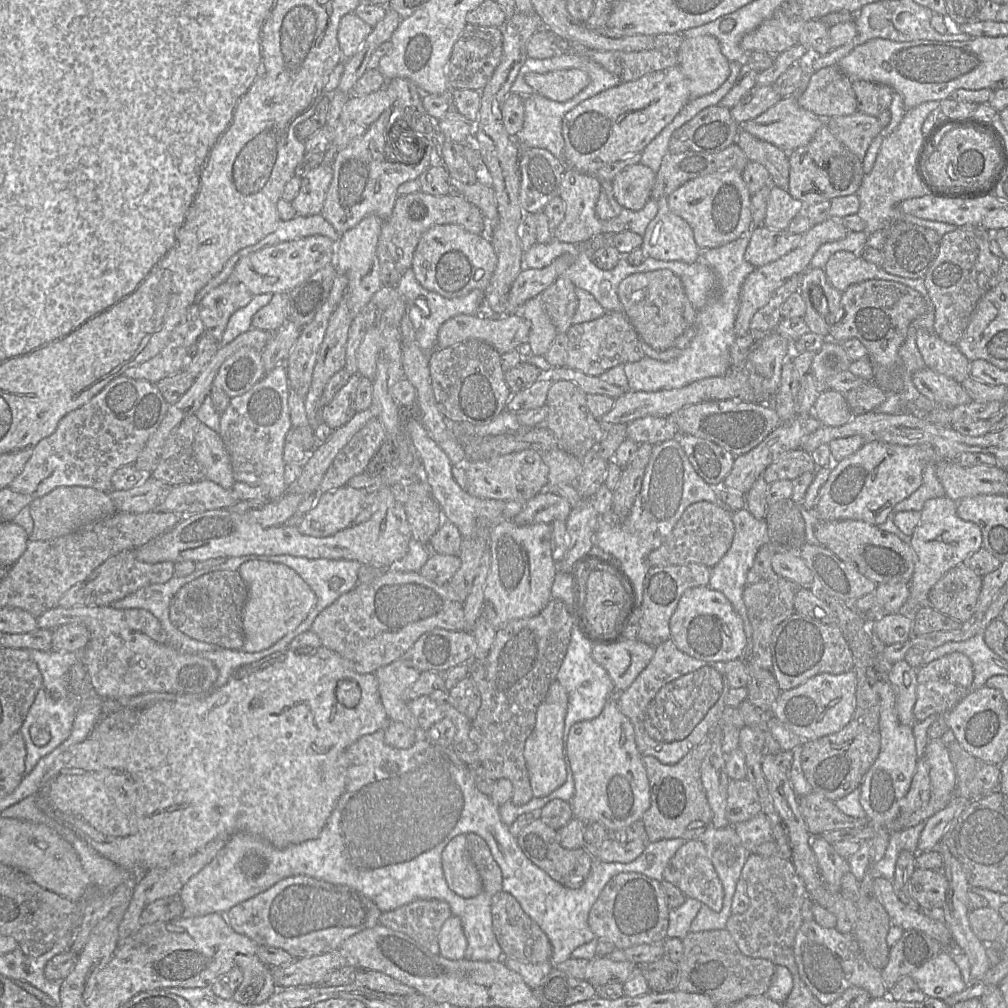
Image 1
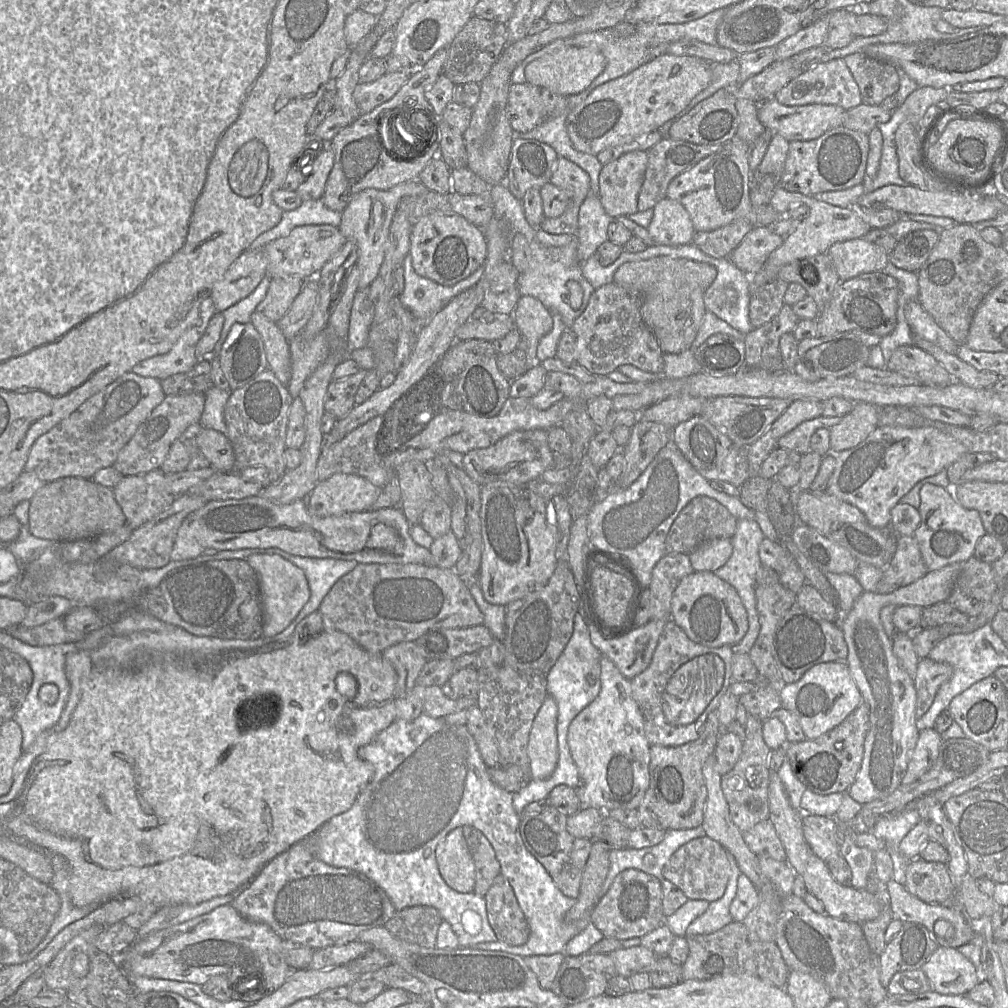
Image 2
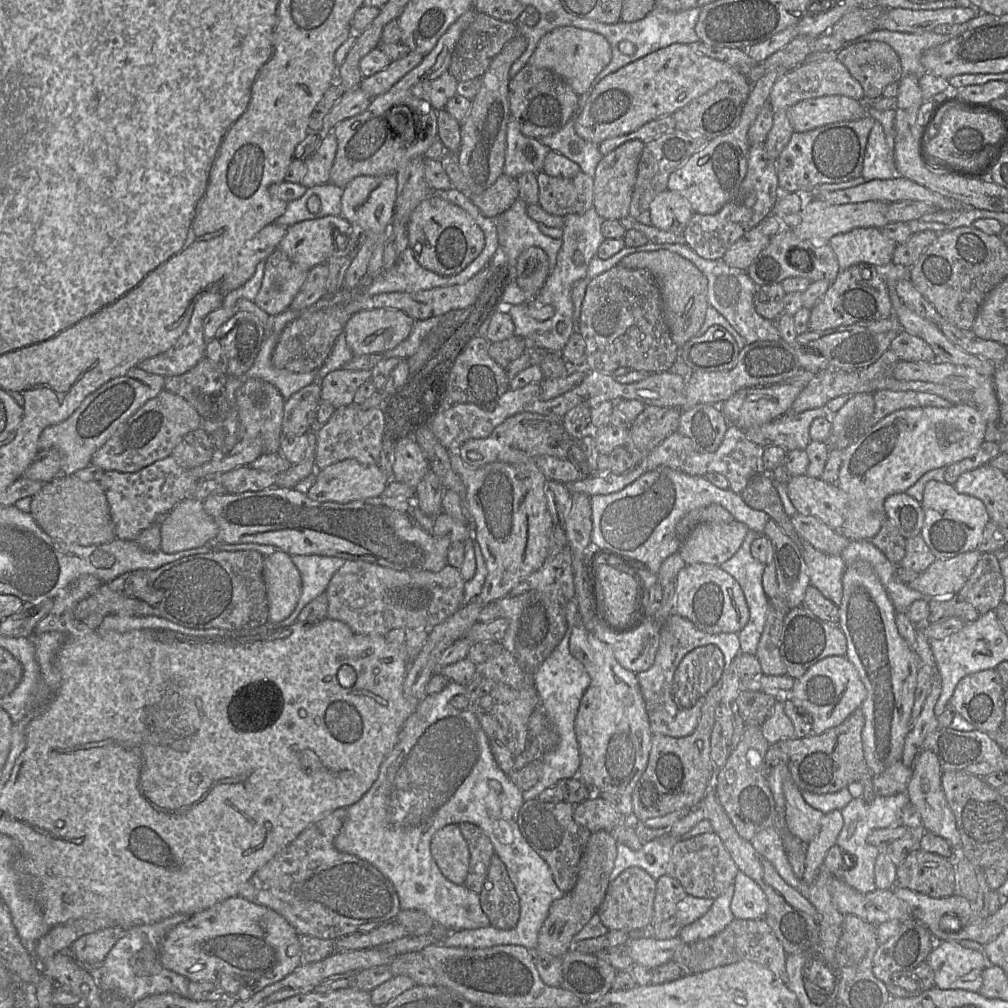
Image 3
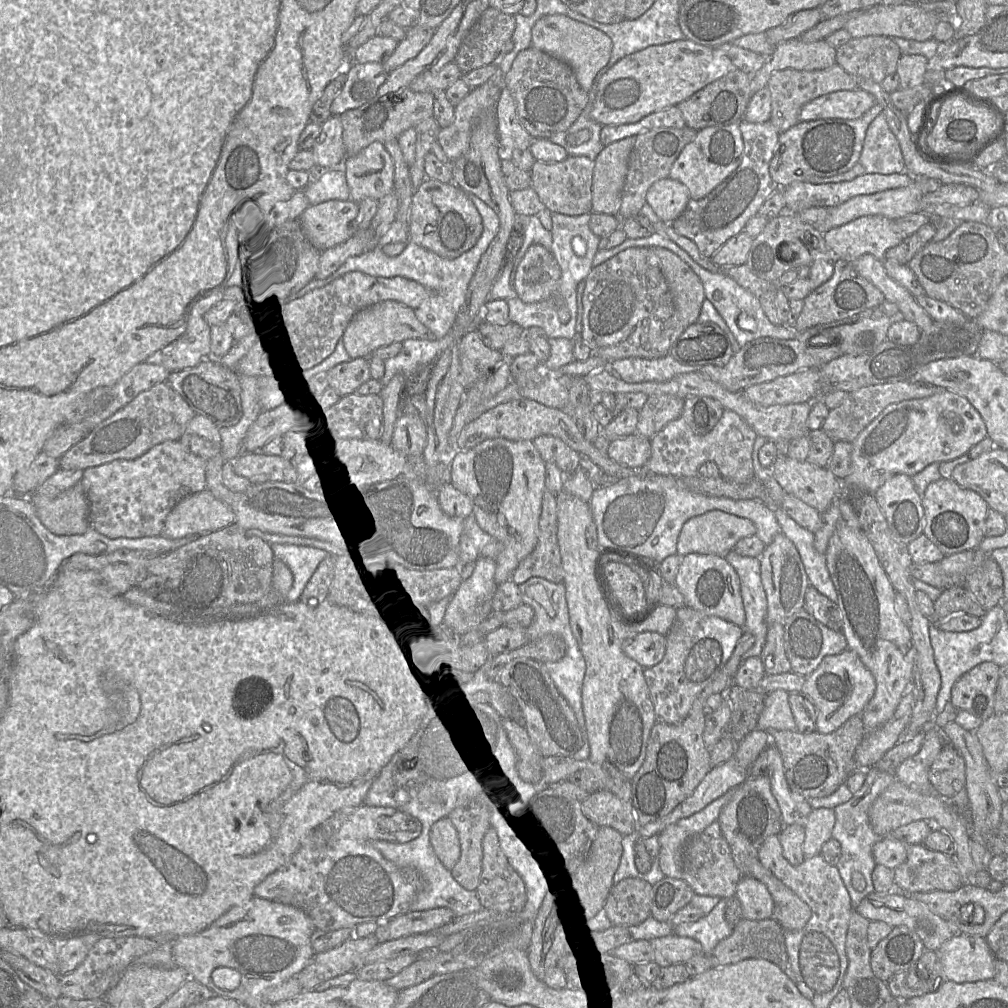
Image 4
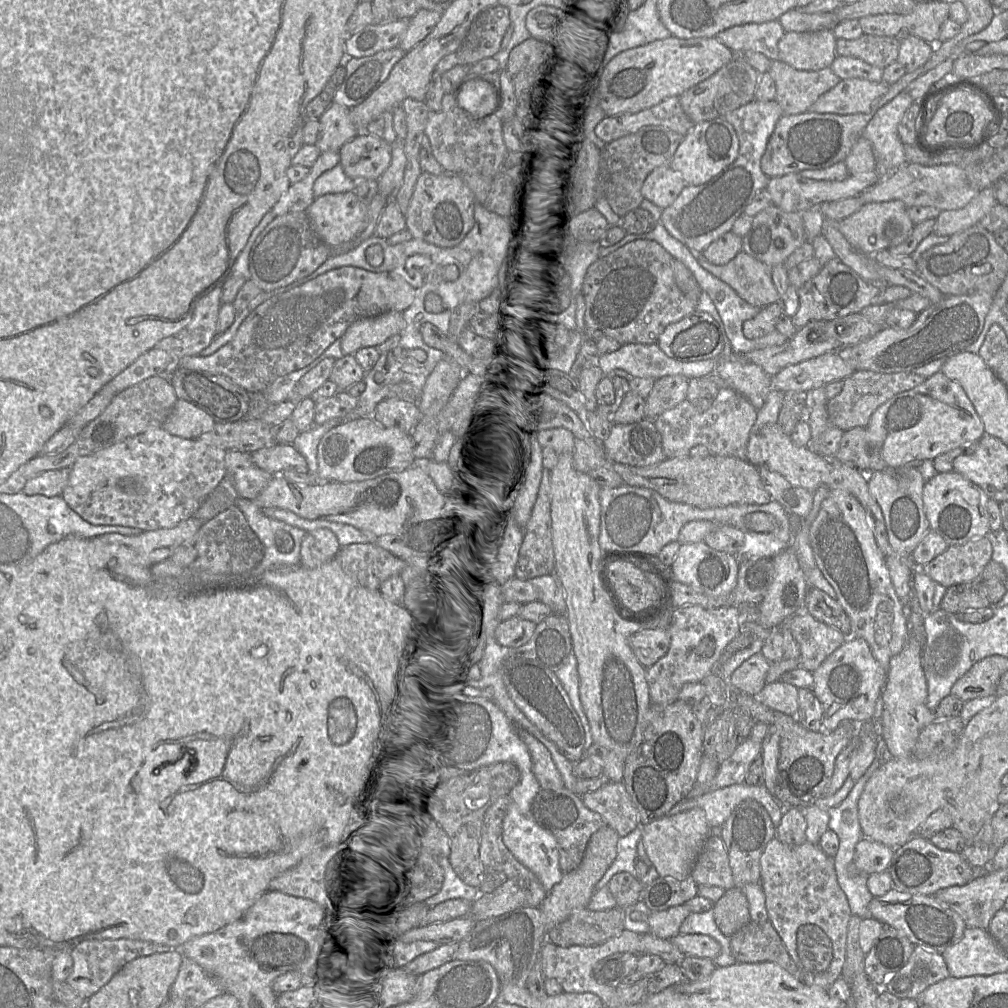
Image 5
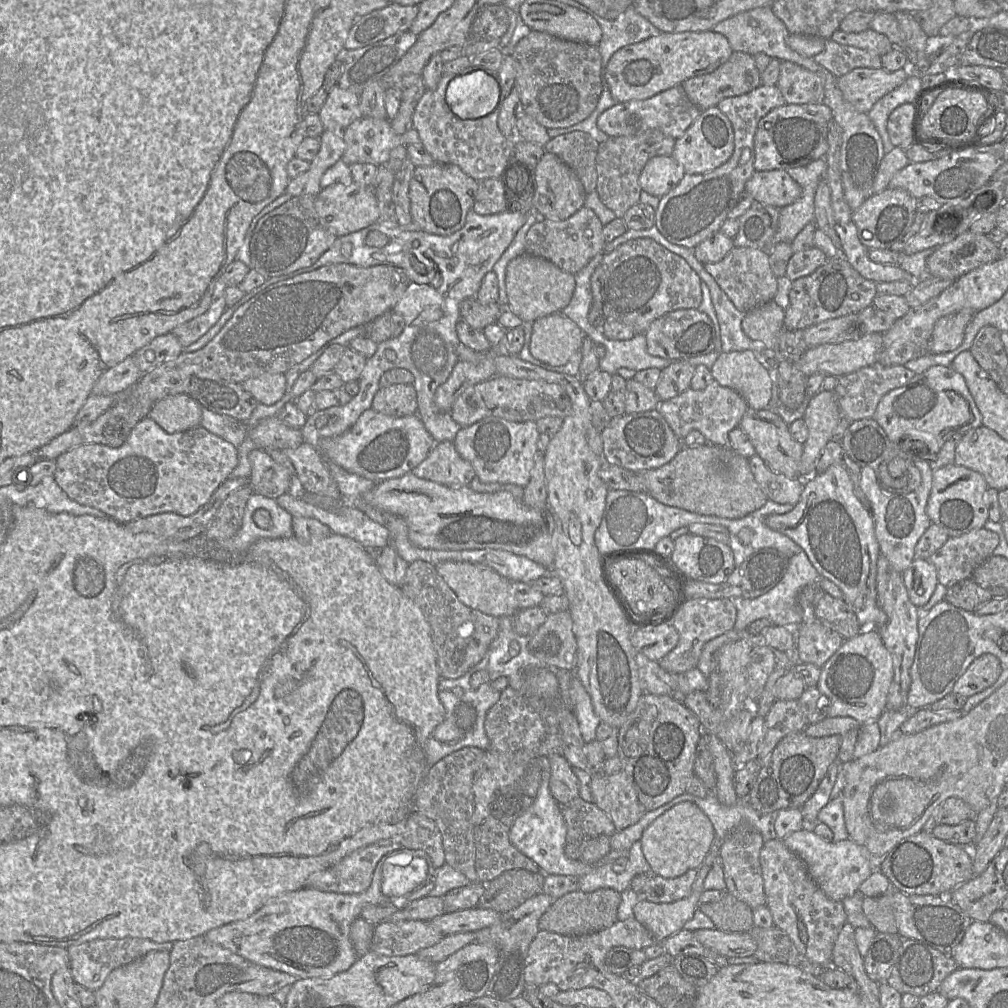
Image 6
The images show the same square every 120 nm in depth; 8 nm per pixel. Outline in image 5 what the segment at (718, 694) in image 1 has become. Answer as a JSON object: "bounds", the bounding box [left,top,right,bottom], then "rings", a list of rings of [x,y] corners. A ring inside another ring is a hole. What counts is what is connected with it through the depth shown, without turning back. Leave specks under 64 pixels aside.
{"bounds":[646,604,742,705],"rings":[[[688,604],[675,608],[668,626],[670,647],[667,653],[646,668],[646,680],[652,704],[669,705],[678,700],[684,684],[701,682],[717,670],[717,663],[725,647],[738,635],[742,624],[741,607],[705,608]]]}

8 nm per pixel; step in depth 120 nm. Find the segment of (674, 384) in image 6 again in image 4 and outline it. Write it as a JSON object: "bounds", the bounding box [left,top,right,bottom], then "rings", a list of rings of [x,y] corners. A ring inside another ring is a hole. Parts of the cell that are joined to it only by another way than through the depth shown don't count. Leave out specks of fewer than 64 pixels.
{"bounds":[636,394,684,439],"rings":[[[653,394],[638,410],[636,433],[651,439],[669,422],[682,416],[684,399],[668,394]]]}

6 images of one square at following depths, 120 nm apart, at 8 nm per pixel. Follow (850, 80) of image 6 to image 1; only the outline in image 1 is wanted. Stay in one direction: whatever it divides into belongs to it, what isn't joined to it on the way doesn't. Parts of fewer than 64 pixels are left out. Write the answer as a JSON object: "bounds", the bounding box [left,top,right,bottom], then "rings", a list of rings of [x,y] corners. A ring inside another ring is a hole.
{"bounds":[740,57,825,153],"rings":[[[810,57],[801,58],[798,62],[802,68],[802,78],[794,94],[782,98],[759,116],[740,125],[742,130],[747,131],[755,138],[769,142],[787,153],[808,144],[816,131],[825,124],[825,119],[802,108],[797,102],[798,95],[807,88],[810,77],[814,72],[810,67]]]}

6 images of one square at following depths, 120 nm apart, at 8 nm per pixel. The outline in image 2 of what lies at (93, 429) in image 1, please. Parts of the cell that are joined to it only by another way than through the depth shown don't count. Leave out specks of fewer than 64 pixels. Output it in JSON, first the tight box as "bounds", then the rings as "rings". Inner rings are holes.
{"bounds":[24,371,165,483],"rings":[[[132,371],[125,373],[39,436],[29,451],[24,470],[34,472],[45,483],[66,477],[92,480],[98,470],[113,466],[120,450],[165,396],[160,380]]]}

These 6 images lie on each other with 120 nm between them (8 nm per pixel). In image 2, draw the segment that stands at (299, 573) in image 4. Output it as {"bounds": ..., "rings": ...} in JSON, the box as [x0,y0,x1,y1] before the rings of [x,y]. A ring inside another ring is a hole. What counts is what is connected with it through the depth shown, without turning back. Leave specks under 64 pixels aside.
{"bounds":[275,549,358,628],"rings":[[[281,549],[275,550],[275,555],[283,557],[303,571],[310,591],[309,600],[287,628],[298,624],[309,614],[319,610],[331,587],[358,564],[353,560],[293,556]]]}

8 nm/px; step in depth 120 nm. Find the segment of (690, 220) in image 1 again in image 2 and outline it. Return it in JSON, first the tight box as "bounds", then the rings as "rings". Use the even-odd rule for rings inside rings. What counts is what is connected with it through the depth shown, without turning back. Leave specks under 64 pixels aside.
{"bounds":[667,135,783,232],"rings":[[[737,135],[721,144],[721,148],[698,162],[691,169],[675,177],[669,184],[667,197],[682,204],[689,213],[695,232],[709,232],[734,220],[743,219],[753,228],[770,226],[783,215],[770,204],[753,206],[750,197],[750,174],[748,144]]]}

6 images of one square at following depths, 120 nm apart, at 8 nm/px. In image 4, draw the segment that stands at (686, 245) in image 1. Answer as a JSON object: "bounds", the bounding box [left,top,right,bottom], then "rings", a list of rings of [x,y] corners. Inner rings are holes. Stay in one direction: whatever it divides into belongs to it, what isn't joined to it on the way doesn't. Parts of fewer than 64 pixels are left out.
{"bounds":[646,177,690,224],"rings":[[[670,177],[655,182],[646,195],[646,202],[660,221],[671,224],[687,208],[690,200],[688,188]]]}

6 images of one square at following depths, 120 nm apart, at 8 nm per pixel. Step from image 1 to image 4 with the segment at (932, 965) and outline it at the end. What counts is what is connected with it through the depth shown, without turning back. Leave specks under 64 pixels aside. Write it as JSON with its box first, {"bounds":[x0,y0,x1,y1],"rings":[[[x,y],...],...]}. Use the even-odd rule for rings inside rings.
{"bounds":[936,933,997,983],"rings":[[[957,933],[945,941],[936,954],[946,980],[965,983],[994,977],[997,958],[988,946],[986,937]]]}

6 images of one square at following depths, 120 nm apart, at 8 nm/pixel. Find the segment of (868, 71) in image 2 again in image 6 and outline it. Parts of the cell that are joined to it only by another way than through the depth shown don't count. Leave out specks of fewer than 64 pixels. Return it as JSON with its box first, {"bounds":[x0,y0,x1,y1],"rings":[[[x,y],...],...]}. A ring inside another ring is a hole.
{"bounds":[831,28,894,56],"rings":[[[872,28],[857,33],[844,32],[841,29],[837,29],[833,32],[831,39],[839,44],[861,48],[879,56],[886,54],[894,47],[886,35]]]}

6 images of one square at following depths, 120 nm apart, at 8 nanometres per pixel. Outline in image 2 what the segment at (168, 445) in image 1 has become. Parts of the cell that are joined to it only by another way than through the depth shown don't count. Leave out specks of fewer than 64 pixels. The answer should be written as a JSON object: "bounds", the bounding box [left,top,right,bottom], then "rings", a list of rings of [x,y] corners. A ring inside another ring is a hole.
{"bounds":[160,422,210,474],"rings":[[[200,422],[192,424],[172,443],[169,452],[160,467],[160,470],[164,474],[197,470],[210,466],[208,459],[203,455],[197,444],[197,437],[202,430],[203,426]]]}

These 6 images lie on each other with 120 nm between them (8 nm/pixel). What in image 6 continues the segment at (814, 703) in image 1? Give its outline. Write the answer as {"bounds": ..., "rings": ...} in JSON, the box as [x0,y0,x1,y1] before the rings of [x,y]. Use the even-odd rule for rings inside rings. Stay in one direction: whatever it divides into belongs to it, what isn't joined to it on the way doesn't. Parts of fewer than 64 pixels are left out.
{"bounds":[817,629,893,724],"rings":[[[872,629],[844,640],[841,647],[821,667],[817,688],[829,700],[828,717],[848,716],[865,724],[877,721],[886,709],[893,677],[892,657],[878,630]]]}

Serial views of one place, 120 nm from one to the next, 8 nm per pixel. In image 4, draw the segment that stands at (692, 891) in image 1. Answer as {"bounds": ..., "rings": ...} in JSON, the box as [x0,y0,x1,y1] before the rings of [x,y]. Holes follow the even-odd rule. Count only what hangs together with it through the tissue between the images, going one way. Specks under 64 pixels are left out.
{"bounds":[682,832,741,899],"rings":[[[703,832],[691,835],[683,849],[682,879],[690,885],[695,894],[728,899],[735,895],[741,877],[729,844],[722,835],[712,837]]]}

